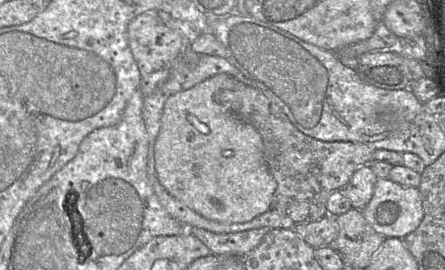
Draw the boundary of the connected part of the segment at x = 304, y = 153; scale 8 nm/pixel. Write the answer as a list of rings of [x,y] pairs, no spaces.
[[[233,78],[233,83],[232,88],[225,88],[217,93],[217,101],[252,125],[262,138],[265,159],[276,182],[270,209],[291,218],[295,224],[311,223],[327,216],[326,205],[329,196],[337,190],[342,190],[359,167],[373,162],[375,149],[360,143],[324,142],[311,138],[295,128],[287,116],[261,91],[236,78]]]

